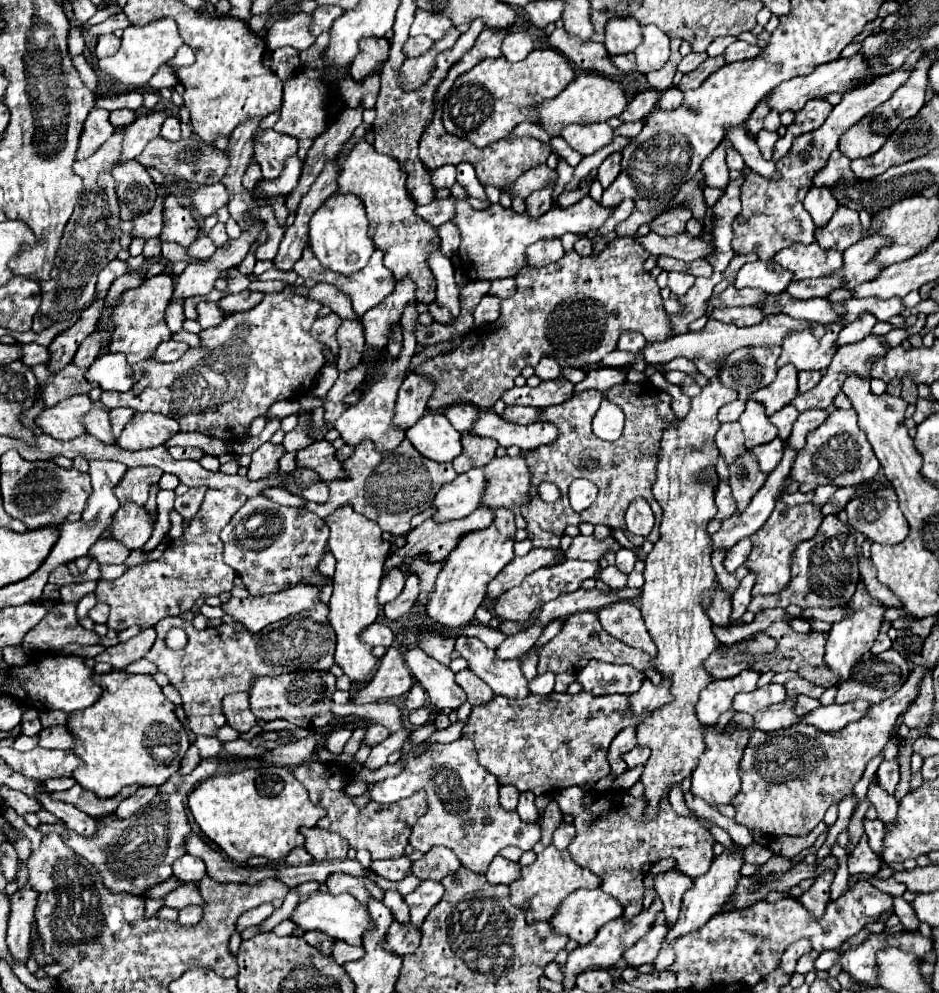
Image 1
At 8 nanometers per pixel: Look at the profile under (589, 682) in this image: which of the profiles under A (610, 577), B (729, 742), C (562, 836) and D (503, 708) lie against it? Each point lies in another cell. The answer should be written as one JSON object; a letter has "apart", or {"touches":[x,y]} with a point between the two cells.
{"A":"apart","B":"apart","C":"apart","D":{"touches":[604,695]}}

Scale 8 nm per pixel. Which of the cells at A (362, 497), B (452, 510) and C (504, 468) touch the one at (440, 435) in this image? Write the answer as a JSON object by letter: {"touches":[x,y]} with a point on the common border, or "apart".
{"A":{"touches":[423,455]},"B":"apart","C":"apart"}

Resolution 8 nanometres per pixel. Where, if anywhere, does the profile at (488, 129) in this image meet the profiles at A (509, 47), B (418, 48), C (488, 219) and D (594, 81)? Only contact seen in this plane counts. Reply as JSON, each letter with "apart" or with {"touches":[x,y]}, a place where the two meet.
{"A":{"touches":[518,60]},"B":"apart","C":"apart","D":{"touches":[559,93]}}

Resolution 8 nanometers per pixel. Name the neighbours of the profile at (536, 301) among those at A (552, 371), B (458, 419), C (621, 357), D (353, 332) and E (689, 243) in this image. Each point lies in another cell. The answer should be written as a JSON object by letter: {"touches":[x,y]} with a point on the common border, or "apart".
{"A":{"touches":[548,356]},"B":{"touches":[460,403]},"C":{"touches":[605,355]},"D":"apart","E":{"touches":[641,244]}}

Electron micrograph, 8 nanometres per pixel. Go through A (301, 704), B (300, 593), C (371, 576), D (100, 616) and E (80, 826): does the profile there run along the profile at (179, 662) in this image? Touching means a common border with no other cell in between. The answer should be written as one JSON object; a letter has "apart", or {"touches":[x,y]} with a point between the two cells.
{"A":{"touches":[285,673]},"B":{"touches":[275,621]},"C":{"touches":[328,620]},"D":"apart","E":"apart"}

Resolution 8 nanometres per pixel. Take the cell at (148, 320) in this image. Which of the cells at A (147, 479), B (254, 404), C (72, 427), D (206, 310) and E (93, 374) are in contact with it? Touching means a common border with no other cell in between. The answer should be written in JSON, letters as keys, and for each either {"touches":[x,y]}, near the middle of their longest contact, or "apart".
{"A":"apart","B":{"touches":[141,360]},"C":"apart","D":"apart","E":{"touches":[123,354]}}

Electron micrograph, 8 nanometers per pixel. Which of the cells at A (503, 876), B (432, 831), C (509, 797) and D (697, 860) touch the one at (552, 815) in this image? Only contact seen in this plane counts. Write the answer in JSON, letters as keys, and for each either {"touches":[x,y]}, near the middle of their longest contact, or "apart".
{"A":"apart","B":{"touches":[540,830]},"C":"apart","D":{"touches":[558,805]}}

